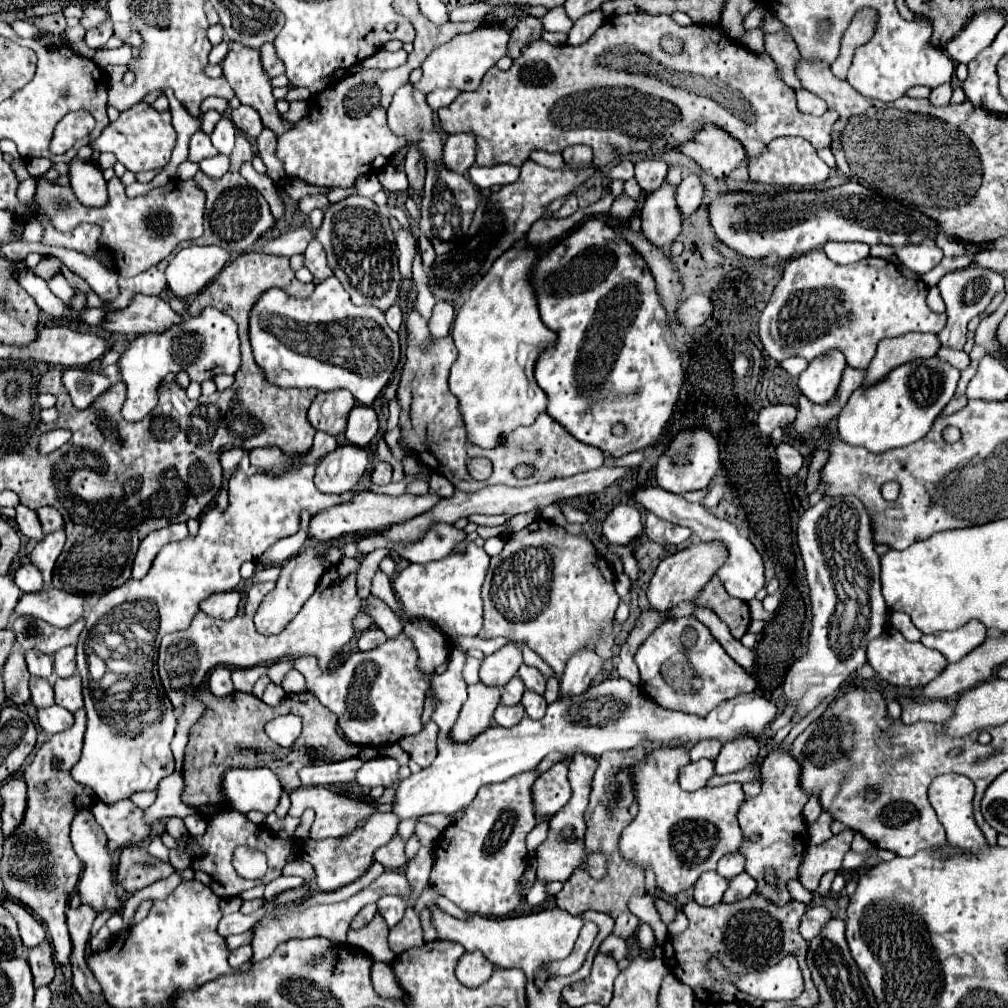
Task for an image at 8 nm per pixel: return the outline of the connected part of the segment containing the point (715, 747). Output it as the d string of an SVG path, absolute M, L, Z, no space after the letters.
M716 739L700 741L700 743L696 743L696 745L690 749L690 761L698 761L698 759L702 759L702 757L714 761L714 759L718 757L718 753L720 753L720 747L722 747L722 745L720 745Z

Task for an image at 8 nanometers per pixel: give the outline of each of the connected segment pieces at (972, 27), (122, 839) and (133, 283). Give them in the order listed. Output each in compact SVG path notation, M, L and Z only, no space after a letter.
M986 11L982 15L976 15L960 35L956 35L948 45L946 53L956 61L956 63L970 63L982 49L986 49L996 33L1004 27L1006 19L1000 15L1000 11Z
M96 801L92 813L108 835L110 851L144 845L152 835L152 825L144 821L144 811L132 801L120 801L116 807L102 807L102 803Z
M166 257L166 259L160 261L158 265L150 267L148 271L144 271L144 273L132 277L132 279L122 279L122 277L120 277L120 279L118 279L120 295L114 297L114 299L110 299L110 301L102 301L102 309L104 309L104 311L108 311L108 309L112 309L112 307L124 309L124 307L130 303L132 295L136 295L136 293L156 295L156 297L164 295L164 291L166 291L164 271L166 271L168 263L170 263L170 257Z

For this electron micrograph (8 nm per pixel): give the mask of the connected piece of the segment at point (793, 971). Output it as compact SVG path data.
M790 955L786 959L782 959L776 967L768 967L764 971L758 971L752 975L742 975L742 977L728 975L728 971L724 971L724 967L720 967L720 963L716 963L716 959L712 959L708 963L708 969L714 977L730 979L736 983L736 987L740 987L740 991L750 993L764 1001L770 1001L770 999L772 1001L790 1001L790 999L796 999L804 989L800 967L798 967L796 959Z

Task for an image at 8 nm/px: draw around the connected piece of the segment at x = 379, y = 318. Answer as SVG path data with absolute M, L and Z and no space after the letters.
M336 277L320 281L308 299L296 299L278 287L264 291L250 311L248 337L268 383L280 389L348 389L362 405L372 405L388 383L400 351L398 335L386 325L384 313L354 305Z

